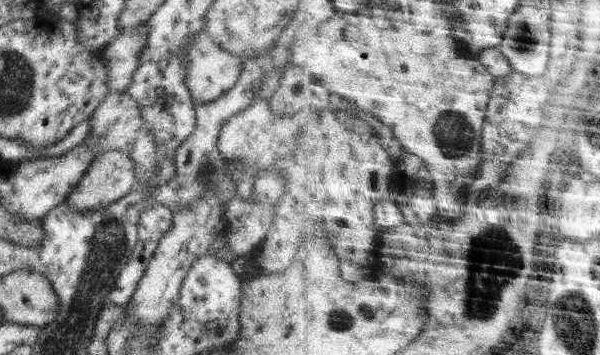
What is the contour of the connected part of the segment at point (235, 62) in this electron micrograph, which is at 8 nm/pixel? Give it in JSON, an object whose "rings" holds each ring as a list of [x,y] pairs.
{"rings":[[[204,29],[195,34],[193,43],[185,49],[185,56],[189,63],[186,65],[184,82],[196,103],[212,102],[220,98],[235,85],[243,69],[243,60],[214,43]]]}

